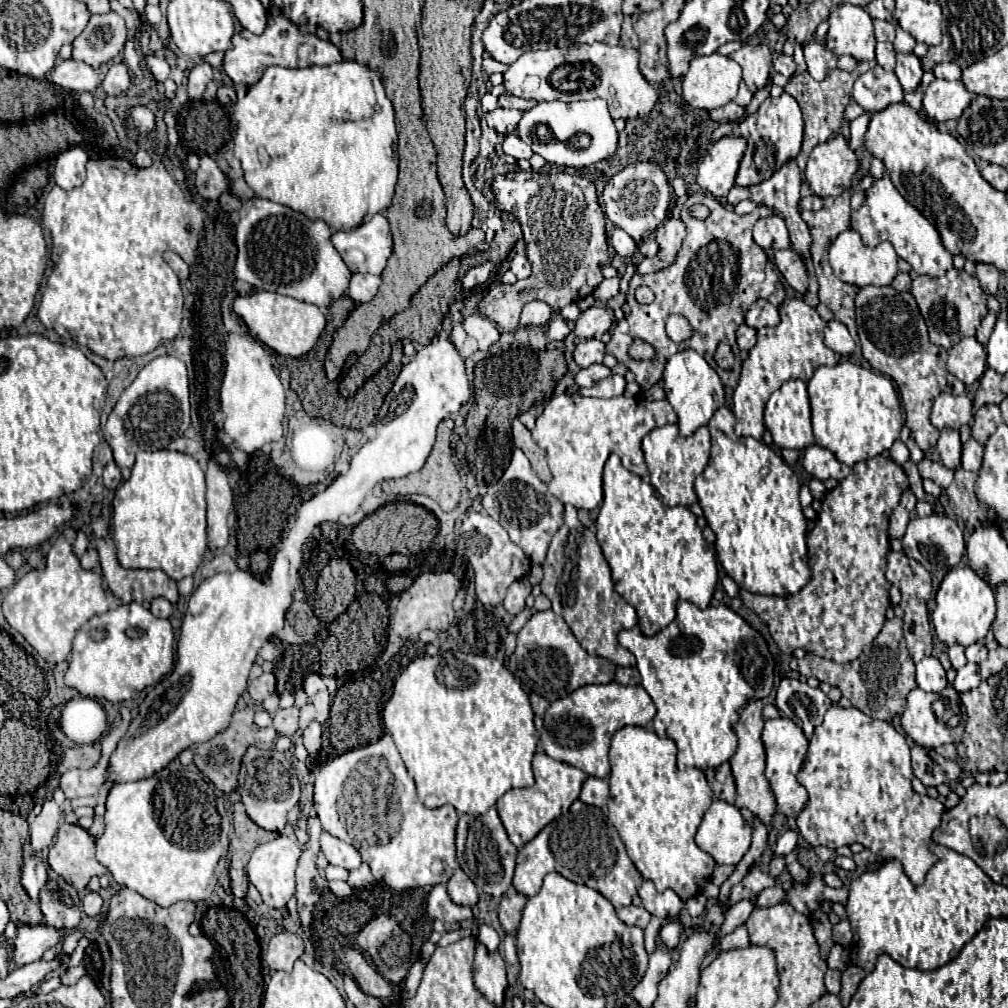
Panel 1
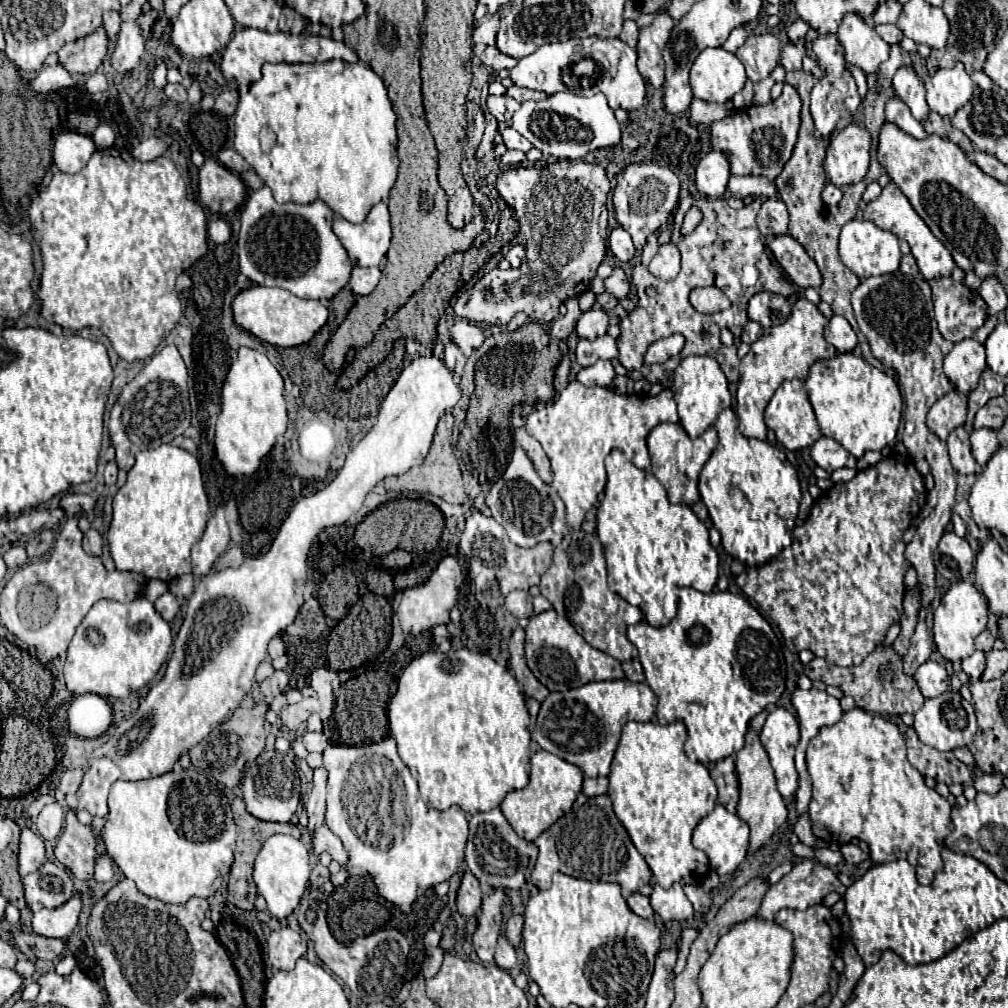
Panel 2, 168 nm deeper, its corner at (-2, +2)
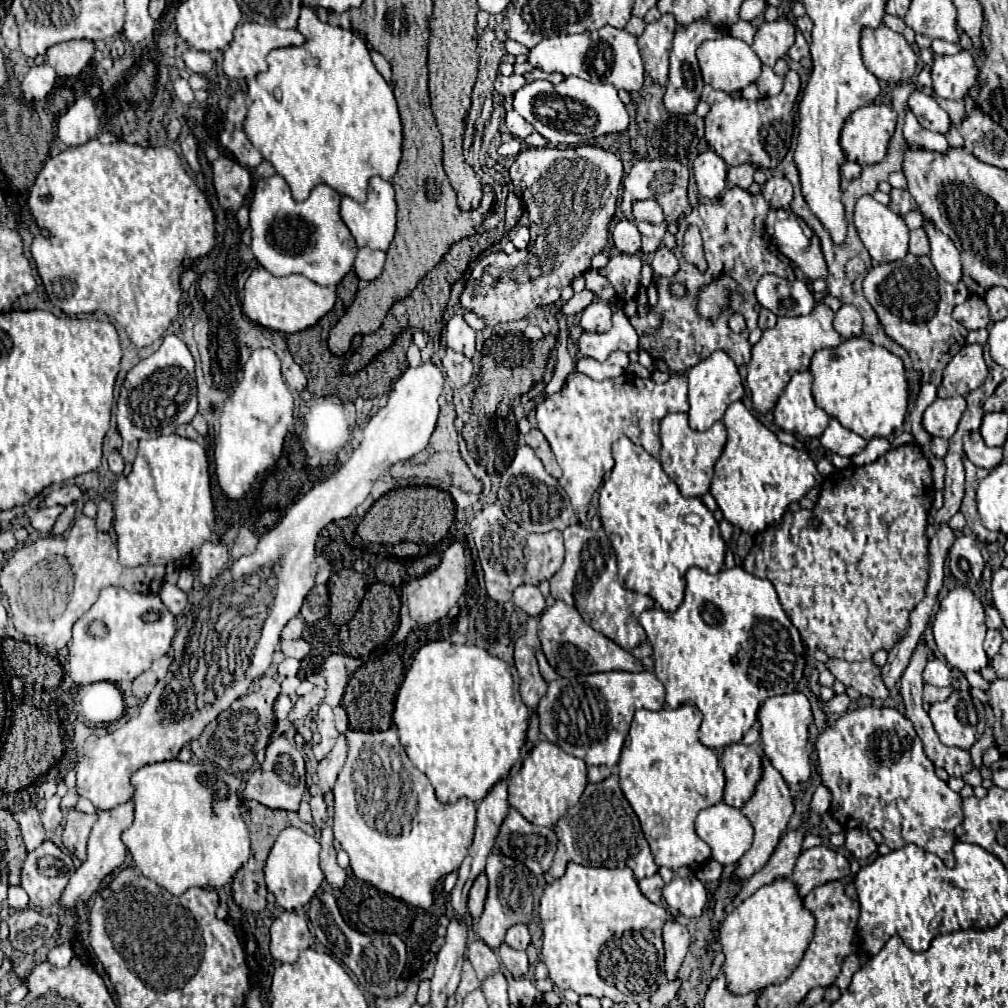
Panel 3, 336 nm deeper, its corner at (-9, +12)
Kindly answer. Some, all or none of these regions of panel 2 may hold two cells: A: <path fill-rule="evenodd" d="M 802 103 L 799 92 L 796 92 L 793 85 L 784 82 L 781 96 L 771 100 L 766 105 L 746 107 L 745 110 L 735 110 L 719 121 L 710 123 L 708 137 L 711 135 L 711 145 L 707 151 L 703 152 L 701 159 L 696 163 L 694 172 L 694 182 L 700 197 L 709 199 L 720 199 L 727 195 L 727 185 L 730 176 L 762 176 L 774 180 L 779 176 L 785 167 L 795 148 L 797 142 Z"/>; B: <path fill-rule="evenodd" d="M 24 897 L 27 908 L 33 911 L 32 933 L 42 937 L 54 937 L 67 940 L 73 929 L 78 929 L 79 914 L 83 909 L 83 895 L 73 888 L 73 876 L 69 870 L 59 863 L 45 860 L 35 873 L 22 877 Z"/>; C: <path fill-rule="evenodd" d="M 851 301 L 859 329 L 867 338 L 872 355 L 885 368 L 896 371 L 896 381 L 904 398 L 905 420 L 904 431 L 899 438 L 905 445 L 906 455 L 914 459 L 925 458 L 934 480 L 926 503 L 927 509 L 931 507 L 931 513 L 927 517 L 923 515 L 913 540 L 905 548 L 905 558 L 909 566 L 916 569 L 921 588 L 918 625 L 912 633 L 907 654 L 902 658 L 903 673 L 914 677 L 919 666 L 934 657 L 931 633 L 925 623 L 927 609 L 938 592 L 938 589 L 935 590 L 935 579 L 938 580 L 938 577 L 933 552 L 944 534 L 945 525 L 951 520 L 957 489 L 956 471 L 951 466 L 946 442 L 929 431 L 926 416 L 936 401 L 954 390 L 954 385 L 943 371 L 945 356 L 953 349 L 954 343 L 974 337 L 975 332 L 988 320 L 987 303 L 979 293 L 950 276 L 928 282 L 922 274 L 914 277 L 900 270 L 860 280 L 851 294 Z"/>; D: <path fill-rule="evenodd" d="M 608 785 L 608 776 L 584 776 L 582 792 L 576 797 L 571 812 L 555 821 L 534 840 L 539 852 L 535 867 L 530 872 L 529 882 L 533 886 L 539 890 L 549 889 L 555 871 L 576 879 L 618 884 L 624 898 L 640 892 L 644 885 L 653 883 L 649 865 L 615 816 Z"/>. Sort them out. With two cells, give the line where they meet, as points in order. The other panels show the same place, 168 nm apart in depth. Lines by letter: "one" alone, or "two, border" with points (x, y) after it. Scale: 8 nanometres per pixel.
A: two, border (709, 149), (720, 151), (727, 158), (728, 168), (732, 175)
B: two, border (74, 890), (67, 900), (57, 906), (52, 908), (44, 907), (33, 913)
C: two, border (928, 282), (933, 303), (933, 315), (938, 330), (953, 344)
D: two, border (581, 792), (587, 796), (607, 794)

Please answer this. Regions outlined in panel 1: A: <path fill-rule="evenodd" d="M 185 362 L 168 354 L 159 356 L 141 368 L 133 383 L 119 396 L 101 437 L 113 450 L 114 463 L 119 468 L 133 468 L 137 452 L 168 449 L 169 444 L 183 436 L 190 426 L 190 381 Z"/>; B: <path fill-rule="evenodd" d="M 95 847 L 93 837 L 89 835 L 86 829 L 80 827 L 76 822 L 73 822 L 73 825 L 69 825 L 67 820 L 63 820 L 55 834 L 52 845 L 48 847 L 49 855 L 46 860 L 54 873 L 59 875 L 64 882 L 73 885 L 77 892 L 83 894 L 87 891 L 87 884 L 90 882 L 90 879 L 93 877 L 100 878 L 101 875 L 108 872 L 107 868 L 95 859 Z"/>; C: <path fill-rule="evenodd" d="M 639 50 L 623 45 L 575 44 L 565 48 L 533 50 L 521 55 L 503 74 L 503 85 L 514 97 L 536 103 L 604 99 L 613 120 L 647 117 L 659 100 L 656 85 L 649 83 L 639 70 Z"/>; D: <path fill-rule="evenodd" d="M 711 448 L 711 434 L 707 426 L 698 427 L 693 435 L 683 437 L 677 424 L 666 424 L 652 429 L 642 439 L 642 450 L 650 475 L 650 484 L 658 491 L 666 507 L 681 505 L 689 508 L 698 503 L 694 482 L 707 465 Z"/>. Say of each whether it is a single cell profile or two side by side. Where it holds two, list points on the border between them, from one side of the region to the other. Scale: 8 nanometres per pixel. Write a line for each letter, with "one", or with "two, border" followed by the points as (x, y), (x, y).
A: one
B: one
C: one
D: one

